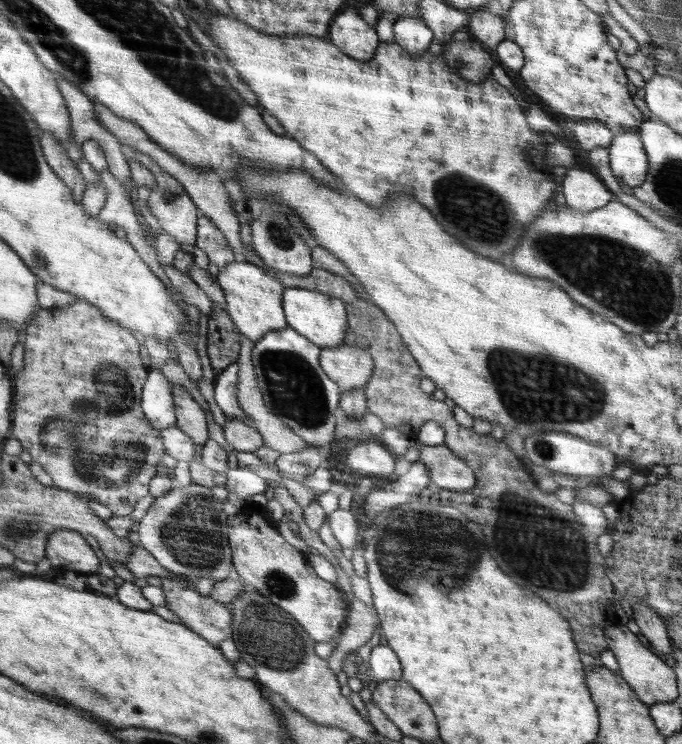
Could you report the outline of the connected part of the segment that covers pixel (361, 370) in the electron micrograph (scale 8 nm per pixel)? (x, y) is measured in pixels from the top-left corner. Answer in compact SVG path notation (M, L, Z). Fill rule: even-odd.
M346 344L322 347L319 363L328 378L338 385L340 394L364 389L374 368L373 358L366 350Z

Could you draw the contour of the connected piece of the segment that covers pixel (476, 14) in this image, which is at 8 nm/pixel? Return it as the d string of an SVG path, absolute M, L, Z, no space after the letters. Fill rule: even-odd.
M473 10L467 31L473 39L489 47L496 47L506 36L505 22L500 15L487 10Z

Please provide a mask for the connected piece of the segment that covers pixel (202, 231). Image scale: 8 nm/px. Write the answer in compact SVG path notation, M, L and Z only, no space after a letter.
M200 214L197 218L197 238L194 246L207 254L209 262L215 264L216 270L224 270L228 264L239 258L229 247L222 231L207 216Z

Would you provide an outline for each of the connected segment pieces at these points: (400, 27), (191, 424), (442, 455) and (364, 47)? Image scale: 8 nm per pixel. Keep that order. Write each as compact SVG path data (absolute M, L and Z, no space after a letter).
M402 17L394 24L394 40L412 56L428 52L432 44L433 33L428 26L417 20L407 20Z
M171 384L175 404L175 425L194 441L194 459L201 456L204 444L209 440L204 409L178 384Z
M422 445L418 461L430 471L430 481L440 489L465 493L476 483L476 477L464 460L456 457L446 445L428 448Z
M345 7L336 14L328 34L331 43L346 56L358 60L371 59L382 43L375 28L361 18L359 10L351 7Z

